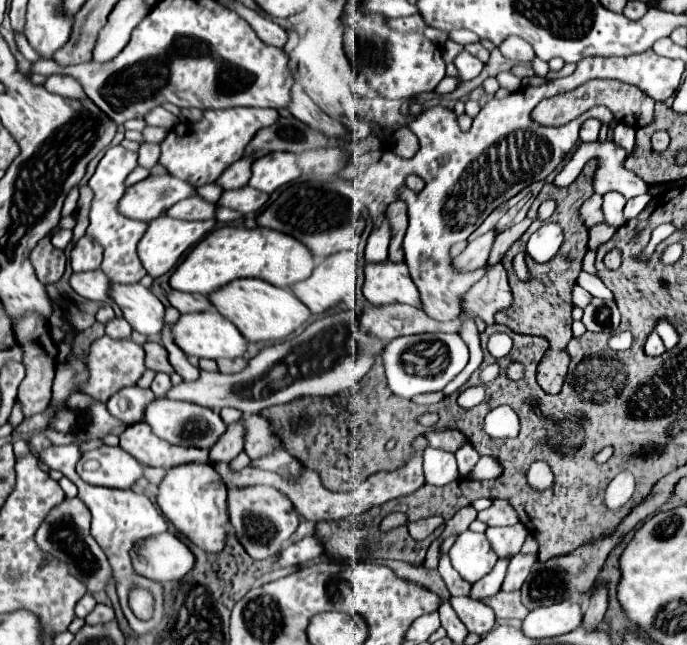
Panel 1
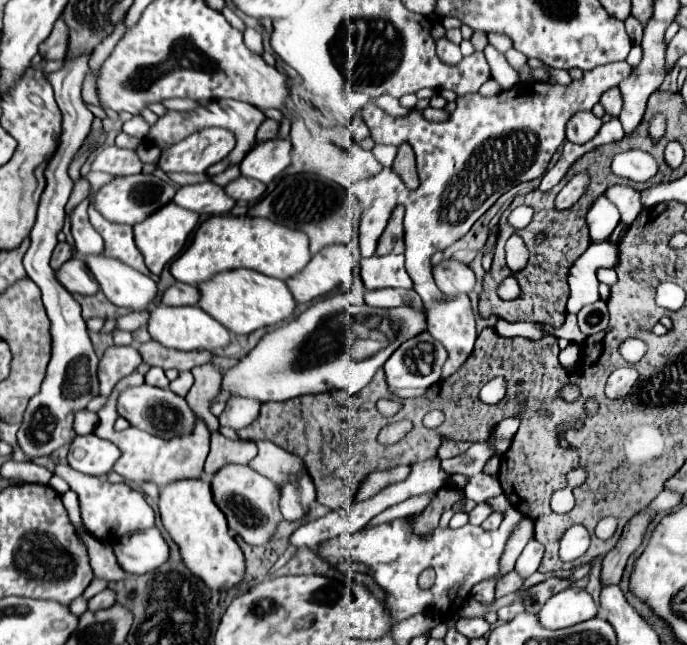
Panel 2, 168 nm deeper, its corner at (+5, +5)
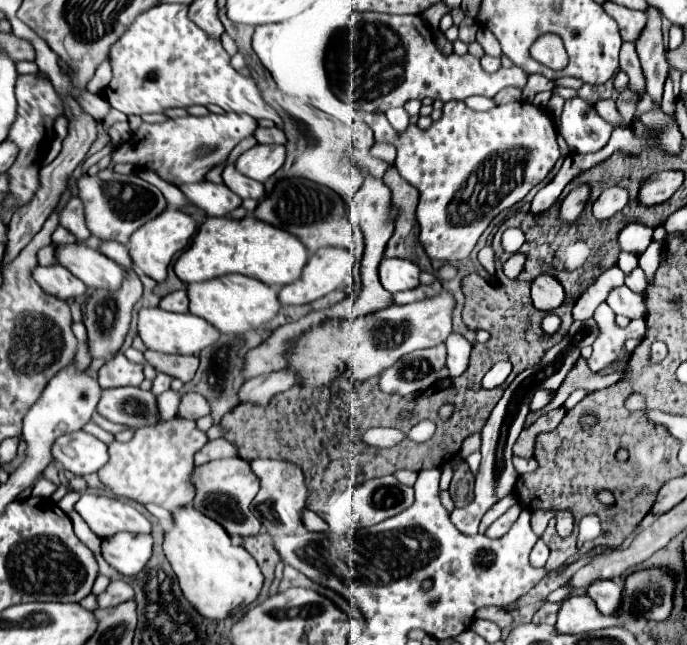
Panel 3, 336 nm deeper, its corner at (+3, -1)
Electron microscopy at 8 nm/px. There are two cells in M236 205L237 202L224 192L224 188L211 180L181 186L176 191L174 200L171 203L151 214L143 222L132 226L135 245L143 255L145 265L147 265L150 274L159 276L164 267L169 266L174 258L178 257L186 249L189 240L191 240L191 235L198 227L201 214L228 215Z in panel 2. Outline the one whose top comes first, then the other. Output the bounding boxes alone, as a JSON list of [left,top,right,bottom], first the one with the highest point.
[[172,180,237,215],[132,201,200,276]]

